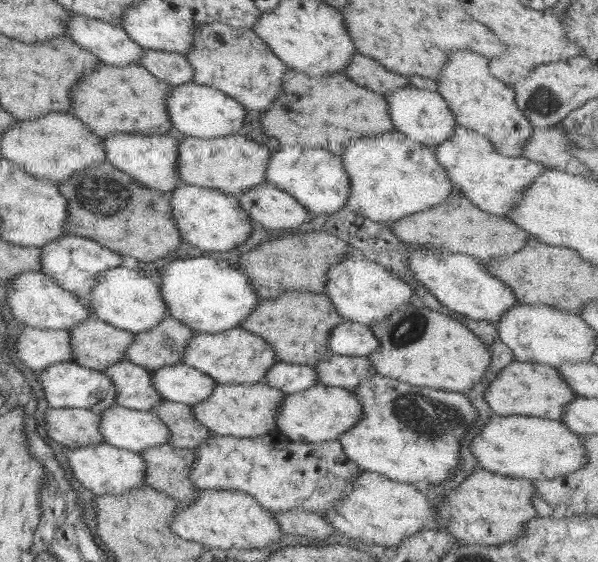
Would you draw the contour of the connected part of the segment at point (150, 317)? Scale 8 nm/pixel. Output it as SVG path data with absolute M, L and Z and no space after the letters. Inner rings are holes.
M136 266L117 267L101 272L101 275L97 276L97 283L94 291L82 299L83 303L90 307L93 317L101 321L135 334L154 329L169 316L159 279L145 277L144 272Z

